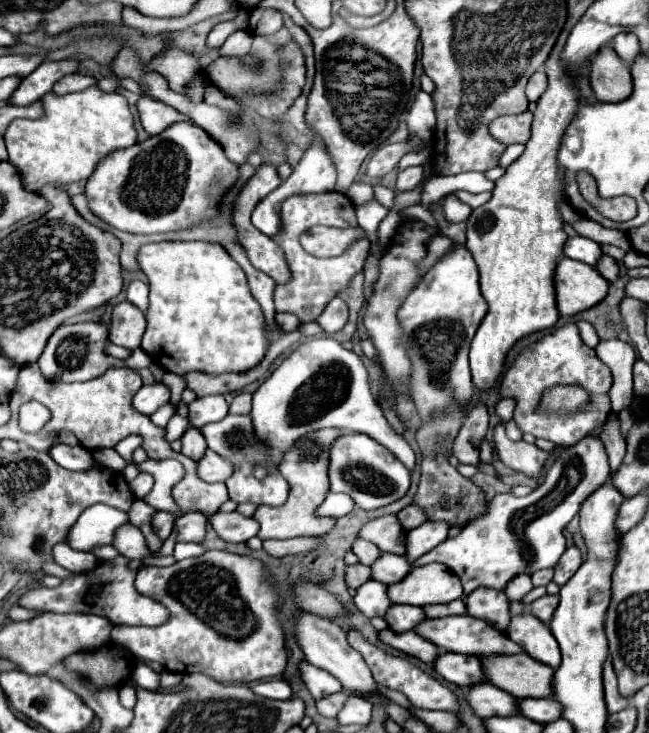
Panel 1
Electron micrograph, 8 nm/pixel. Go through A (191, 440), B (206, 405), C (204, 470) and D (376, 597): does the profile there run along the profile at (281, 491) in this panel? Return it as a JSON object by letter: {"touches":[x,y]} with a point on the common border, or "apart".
{"A":{"touches":[204,438]},"B":{"touches":[214,422]},"C":{"touches":[223,458]},"D":"apart"}

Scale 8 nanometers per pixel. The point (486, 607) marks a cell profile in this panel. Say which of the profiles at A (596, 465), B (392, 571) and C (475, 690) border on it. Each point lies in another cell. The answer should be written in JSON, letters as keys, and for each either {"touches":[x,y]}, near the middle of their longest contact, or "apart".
{"A":{"touches":[485,587]},"B":"apart","C":"apart"}

